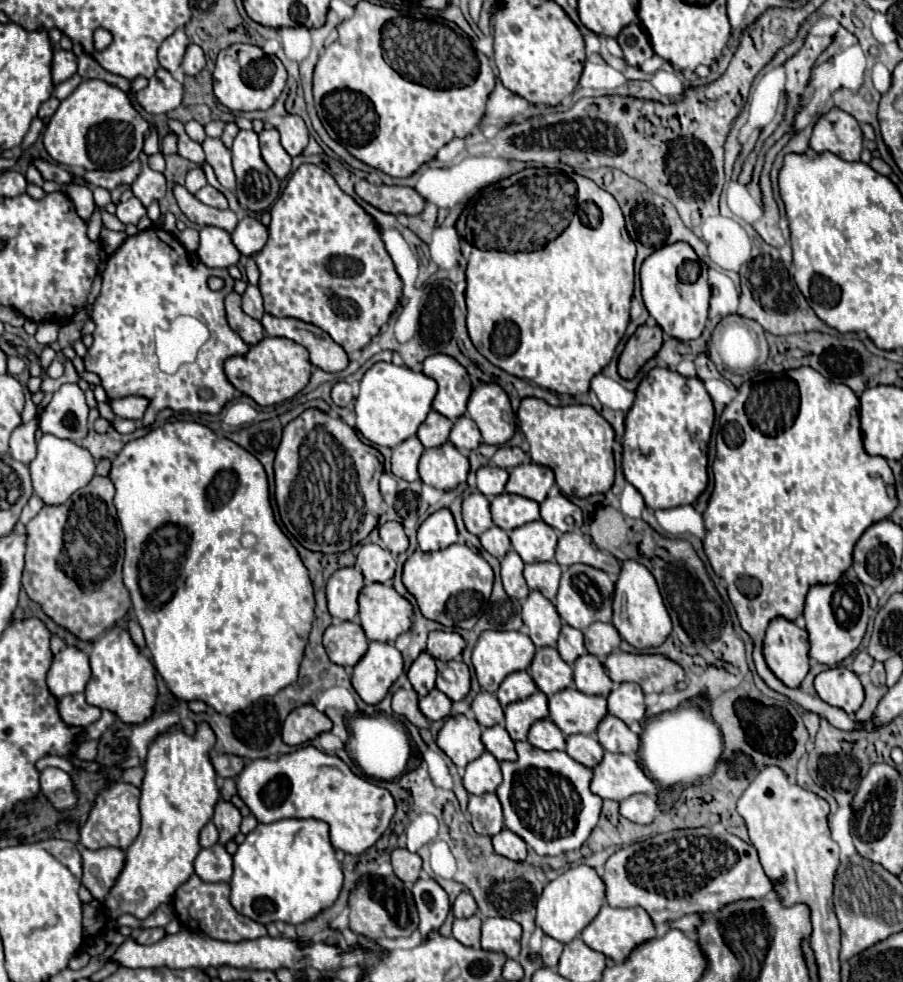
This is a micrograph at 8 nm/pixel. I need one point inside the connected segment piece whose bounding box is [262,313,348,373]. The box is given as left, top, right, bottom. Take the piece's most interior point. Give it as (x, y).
(324, 353)

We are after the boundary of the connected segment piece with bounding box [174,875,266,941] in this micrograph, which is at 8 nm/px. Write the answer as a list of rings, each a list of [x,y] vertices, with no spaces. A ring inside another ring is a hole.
[[[192,875],[174,895],[174,909],[178,919],[186,929],[202,931],[208,937],[216,937],[222,941],[242,941],[242,939],[258,939],[266,935],[266,927],[236,913],[230,905],[230,885],[228,883],[206,883],[200,877]]]

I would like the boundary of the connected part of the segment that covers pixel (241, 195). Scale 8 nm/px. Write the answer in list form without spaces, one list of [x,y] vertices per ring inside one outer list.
[[[240,131],[238,137],[234,139],[232,165],[234,165],[234,173],[236,173],[236,197],[238,197],[238,203],[248,213],[264,213],[264,211],[268,211],[274,205],[276,197],[280,195],[280,181],[276,179],[276,175],[264,163],[262,155],[260,155],[260,147],[258,147],[258,135],[254,131]]]

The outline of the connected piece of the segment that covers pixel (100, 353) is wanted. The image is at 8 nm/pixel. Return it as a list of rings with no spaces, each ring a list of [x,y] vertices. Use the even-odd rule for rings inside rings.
[[[150,227],[128,237],[108,259],[102,275],[102,291],[92,305],[92,321],[96,323],[96,329],[92,333],[94,343],[84,357],[86,371],[100,377],[100,385],[112,399],[126,395],[148,397],[150,407],[142,419],[144,427],[150,427],[162,409],[218,415],[224,405],[234,399],[236,391],[226,379],[224,361],[228,357],[248,353],[248,345],[226,321],[224,297],[232,289],[234,279],[226,269],[192,267],[184,245],[162,227]],[[210,277],[220,277],[224,287],[220,291],[210,291]],[[182,311],[206,323],[210,339],[200,349],[198,359],[192,365],[182,365],[178,373],[168,375],[158,369],[154,347],[156,317],[172,321],[172,317],[182,315]]]

